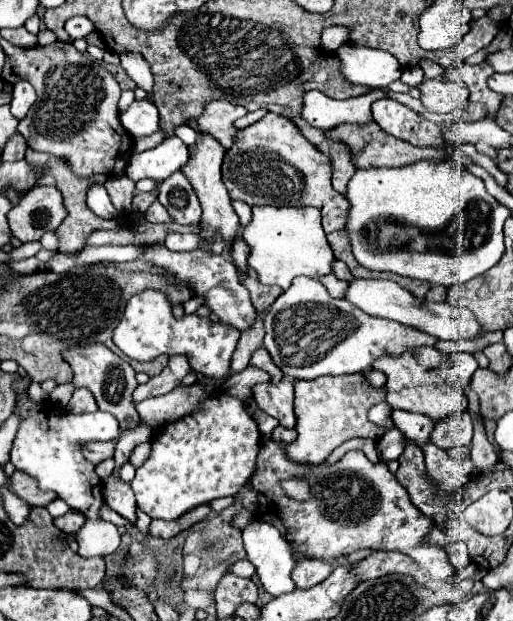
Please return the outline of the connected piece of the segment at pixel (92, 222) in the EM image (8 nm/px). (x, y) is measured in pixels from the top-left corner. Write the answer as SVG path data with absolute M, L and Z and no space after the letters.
M27 149L25 159L27 159L31 165L41 165L41 169L45 169L45 171L41 171L41 173L43 173L43 177L45 177L45 175L55 177L55 185L57 185L57 189L59 189L59 191L61 191L61 195L63 195L63 203L65 203L67 217L63 219L61 227L58 227L55 231L59 238L59 252L76 253L86 245L87 237L89 237L93 231L119 230L119 223L117 223L115 219L105 221L105 219L97 217L95 213L91 213L91 209L87 207L87 201L85 201L85 199L87 199L87 191L89 191L89 187L94 183L104 184L106 182L105 180L107 180L107 175L95 174L87 178L75 177L75 175L71 173L71 169L67 169L67 167L65 167L65 163L63 163L63 161L59 161L59 159L57 159L57 157L53 157L53 155L35 153L33 149Z

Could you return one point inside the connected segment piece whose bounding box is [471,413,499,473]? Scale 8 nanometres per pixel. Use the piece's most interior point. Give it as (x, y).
(483, 452)

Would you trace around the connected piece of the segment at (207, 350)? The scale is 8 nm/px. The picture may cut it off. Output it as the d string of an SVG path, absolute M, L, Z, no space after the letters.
M143 291L135 297L129 299L127 307L125 307L125 315L121 319L121 323L115 327L113 333L113 343L131 359L135 361L151 361L153 357L167 353L167 355L187 355L191 359L191 365L197 373L201 373L207 379L225 379L229 375L229 365L231 365L231 355L235 351L235 345L239 341L239 331L231 325L225 323L211 323L209 319L201 319L197 315L185 315L183 319L175 319L171 315L171 307L169 307L169 299L159 293L159 291Z

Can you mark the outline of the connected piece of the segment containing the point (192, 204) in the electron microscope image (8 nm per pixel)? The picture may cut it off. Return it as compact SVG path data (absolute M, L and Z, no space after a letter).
M181 171L159 183L159 203L167 209L169 217L179 225L199 225L201 207L193 187L187 183Z

